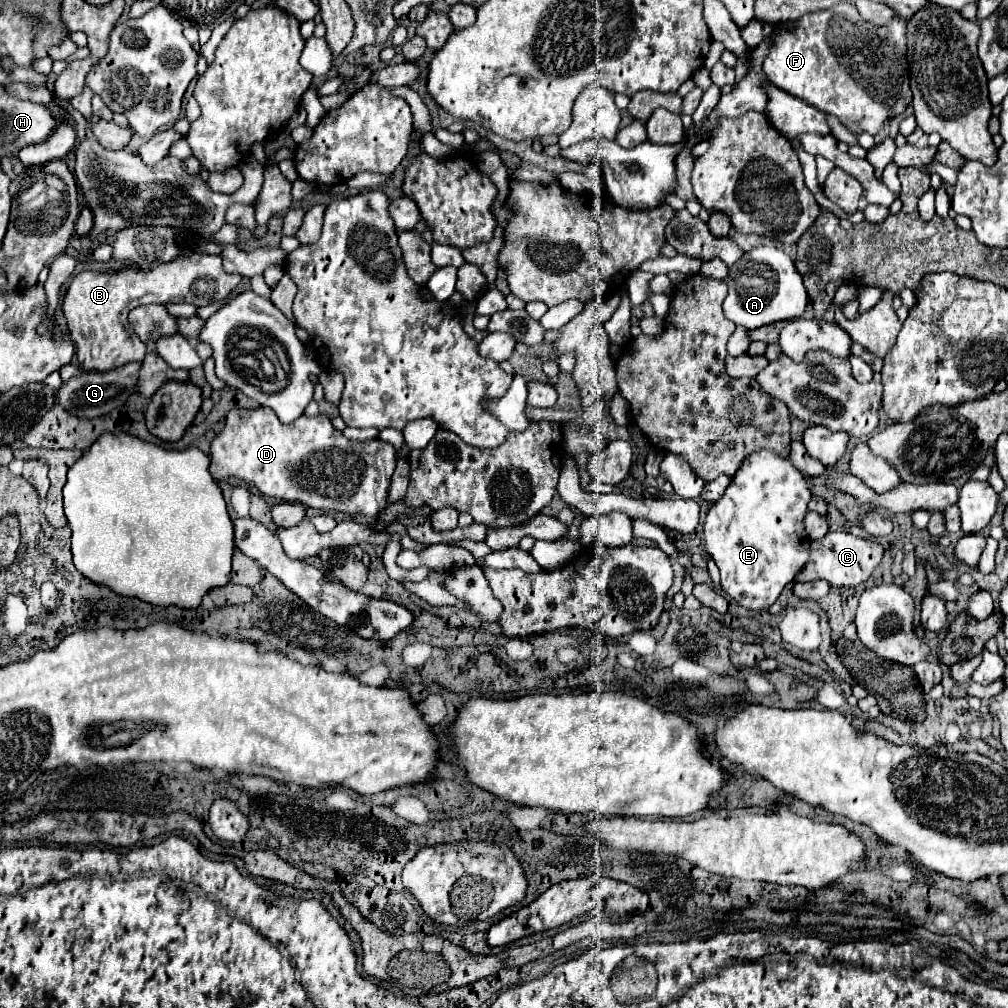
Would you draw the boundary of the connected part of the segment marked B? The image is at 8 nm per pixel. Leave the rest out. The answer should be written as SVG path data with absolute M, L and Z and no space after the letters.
M188 252L184 256L178 256L174 262L162 264L158 268L152 270L134 270L134 268L122 268L114 274L98 274L98 272L80 272L74 276L72 284L68 286L66 294L64 294L64 302L62 302L62 312L64 318L68 322L70 328L70 338L76 342L76 350L78 350L78 360L82 364L84 370L112 370L116 366L128 364L128 362L140 362L146 354L146 344L138 340L136 332L128 332L128 314L136 308L142 306L138 304L144 296L152 298L152 302L160 302L160 304L180 304L180 302L188 302L194 306L208 306L214 304L218 300L222 300L224 296L228 296L242 278L232 278L230 274L224 272L222 268L222 258L220 256L212 256L212 254L200 254L200 252Z

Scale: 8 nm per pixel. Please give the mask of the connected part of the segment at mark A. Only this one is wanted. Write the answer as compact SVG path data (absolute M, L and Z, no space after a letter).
M772 246L746 252L734 266L730 266L726 284L728 296L722 304L724 316L736 326L744 326L748 330L780 320L798 320L808 304L808 292L804 288L802 276L794 268L794 262L782 250Z

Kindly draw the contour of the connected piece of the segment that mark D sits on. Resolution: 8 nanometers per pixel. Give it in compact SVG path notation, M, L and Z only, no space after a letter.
M234 408L226 414L226 422L222 432L210 444L210 474L216 484L240 480L256 486L266 498L278 498L282 502L300 502L306 508L322 510L322 512L342 512L342 514L364 514L376 516L386 506L386 496L390 488L390 480L396 468L396 448L378 438L368 442L350 442L338 432L330 418L320 414L310 418L302 414L302 418L292 424L282 424L274 410L256 408L244 410Z

